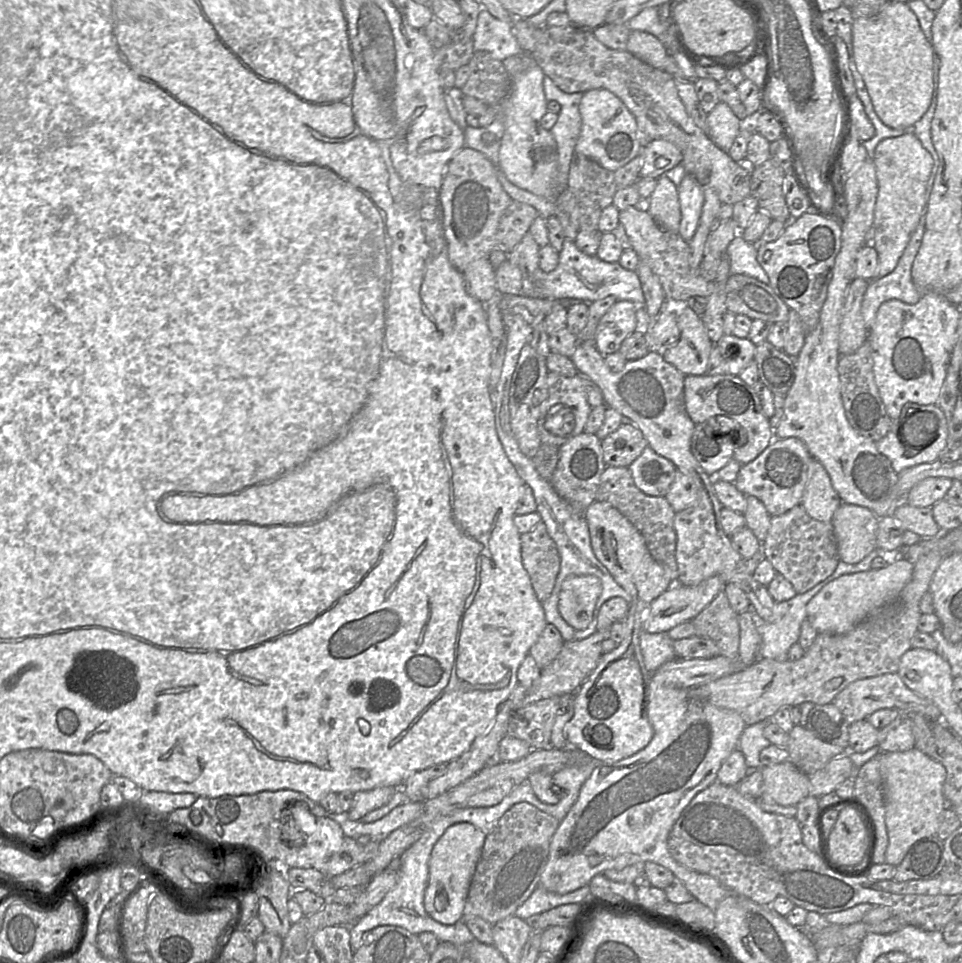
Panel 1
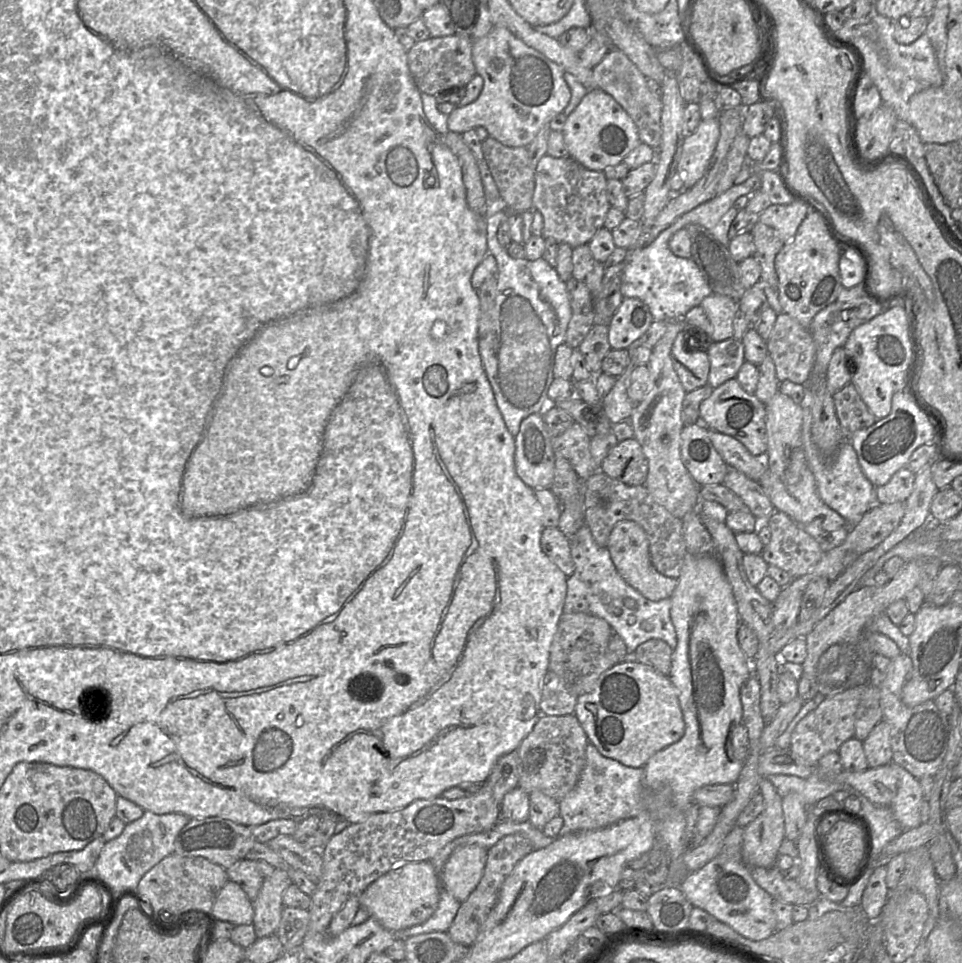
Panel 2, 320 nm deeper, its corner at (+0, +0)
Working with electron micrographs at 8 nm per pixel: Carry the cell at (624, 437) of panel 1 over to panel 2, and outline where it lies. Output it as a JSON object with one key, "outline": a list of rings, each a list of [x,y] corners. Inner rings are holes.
{"outline":[[[635,438],[619,442],[603,460],[600,471],[629,486],[645,485],[648,460]]]}

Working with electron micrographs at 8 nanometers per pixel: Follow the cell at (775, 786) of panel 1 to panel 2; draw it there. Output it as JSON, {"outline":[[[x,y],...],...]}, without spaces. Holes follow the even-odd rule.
{"outline":[[[735,825],[724,839],[718,855],[699,870],[690,873],[679,888],[694,907],[707,911],[740,935],[760,941],[776,931],[772,907],[774,899],[754,881],[749,867],[743,862],[743,836],[744,827]]]}

